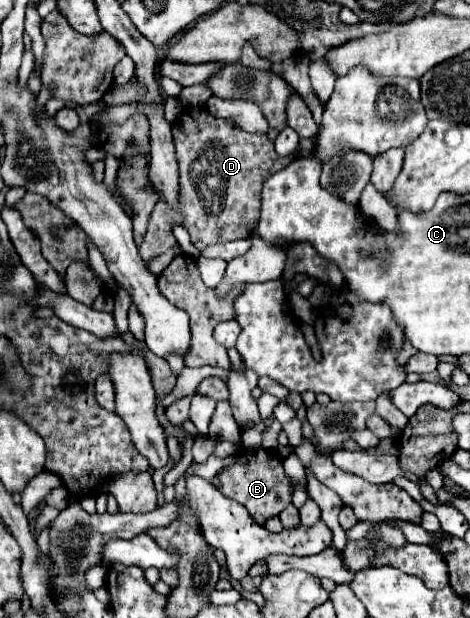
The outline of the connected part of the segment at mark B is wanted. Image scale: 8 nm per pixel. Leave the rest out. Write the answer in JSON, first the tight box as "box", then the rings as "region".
{"box":[219,449,291,525],"region":[[[263,449],[263,457],[255,455],[255,453],[241,453],[237,455],[237,461],[229,467],[223,467],[219,471],[221,481],[219,489],[225,497],[235,499],[237,503],[241,503],[249,515],[263,525],[269,517],[275,517],[281,513],[281,509],[285,509],[287,503],[291,503],[291,483],[287,481],[285,473],[283,473],[283,463],[279,459],[279,455],[269,453]]]}

